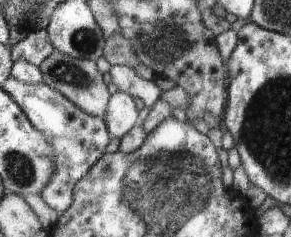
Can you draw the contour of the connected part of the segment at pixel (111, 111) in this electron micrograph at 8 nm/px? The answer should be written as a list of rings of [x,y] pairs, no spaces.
[[[118,91],[109,98],[106,114],[103,116],[110,135],[122,138],[134,125],[138,124],[141,103],[125,92]]]

